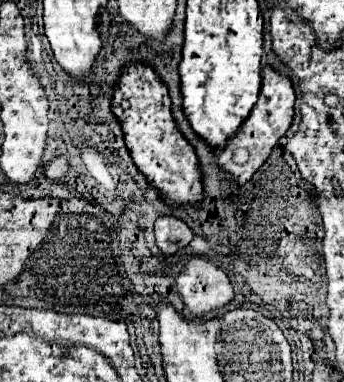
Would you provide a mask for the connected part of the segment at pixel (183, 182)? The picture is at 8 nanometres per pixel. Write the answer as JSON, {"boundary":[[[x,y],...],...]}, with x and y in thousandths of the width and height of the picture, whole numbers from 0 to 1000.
{"boundary":[[[372,168],[372,173],[360,173],[349,199],[343,199],[343,215],[331,225],[320,288],[355,330],[360,366],[366,366],[366,382],[378,393],[378,408],[384,408],[390,429],[401,435],[407,450],[419,450],[430,476],[471,508],[483,534],[500,534],[500,539],[523,539],[523,534],[576,539],[581,524],[587,524],[581,440],[570,440],[570,403],[558,398],[558,382],[547,377],[547,366],[535,366],[535,356],[523,356],[523,340],[512,335],[512,325],[500,314],[494,251],[488,251],[488,230],[471,215],[471,204],[430,168]]]}

